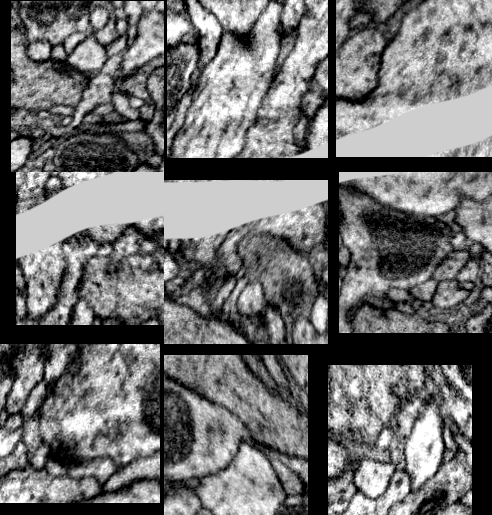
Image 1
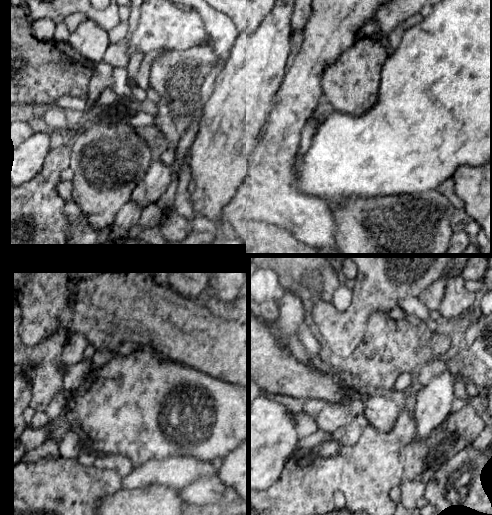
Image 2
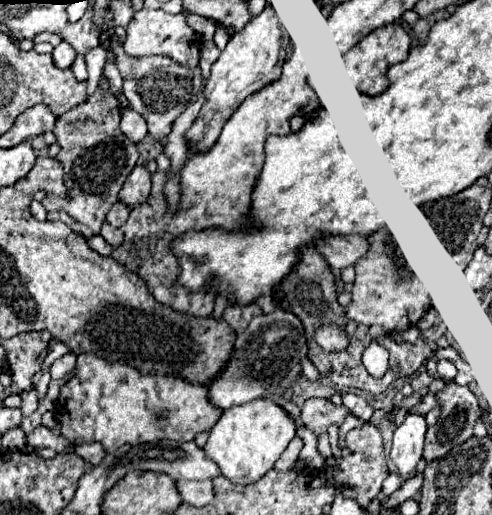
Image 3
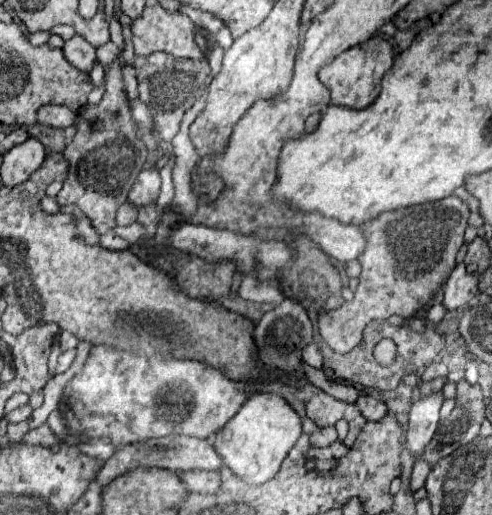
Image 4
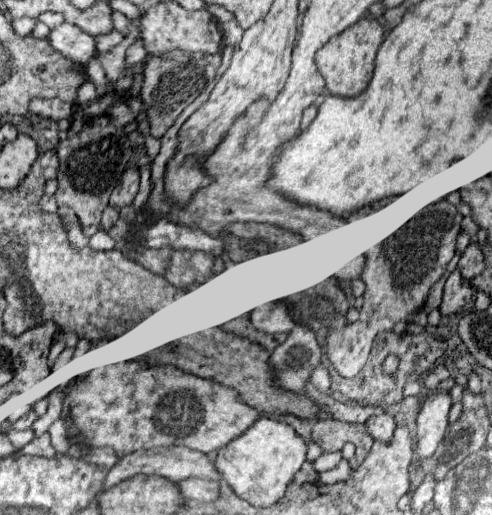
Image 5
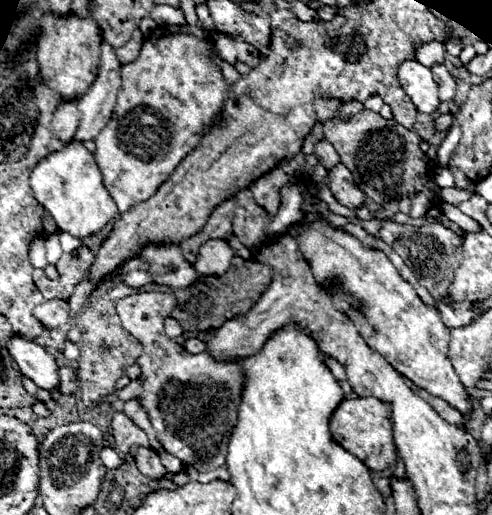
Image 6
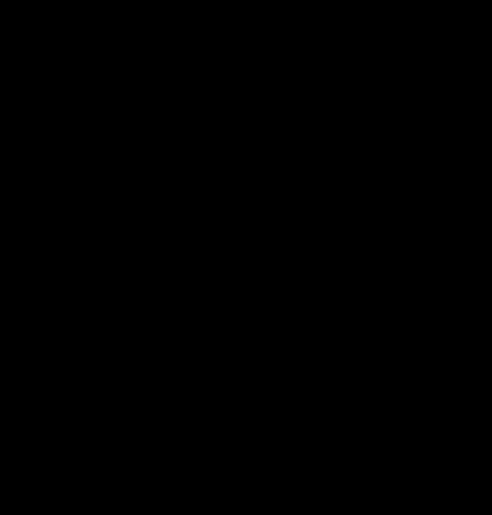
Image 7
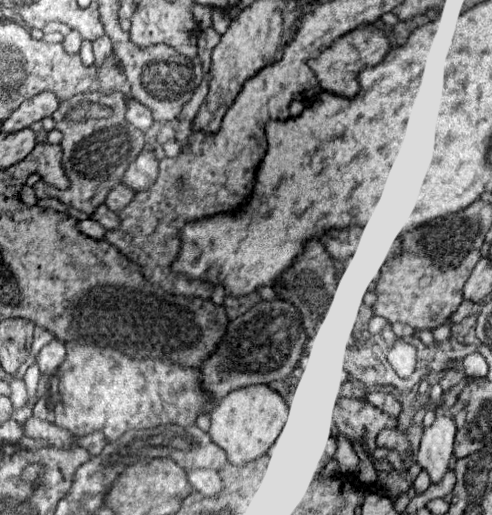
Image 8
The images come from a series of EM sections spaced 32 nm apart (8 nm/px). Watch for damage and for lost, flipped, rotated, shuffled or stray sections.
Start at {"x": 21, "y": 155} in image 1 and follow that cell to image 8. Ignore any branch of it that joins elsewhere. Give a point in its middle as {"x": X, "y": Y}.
{"x": 8, "y": 150}

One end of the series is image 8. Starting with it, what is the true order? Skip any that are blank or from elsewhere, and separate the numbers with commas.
8, 3, 4, 5, 6, 2, 1

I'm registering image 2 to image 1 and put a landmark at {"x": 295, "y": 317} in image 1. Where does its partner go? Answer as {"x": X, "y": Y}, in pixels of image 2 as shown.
{"x": 315, "y": 300}

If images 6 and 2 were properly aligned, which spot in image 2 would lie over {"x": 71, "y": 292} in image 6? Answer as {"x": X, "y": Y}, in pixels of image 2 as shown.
{"x": 353, "y": 403}

